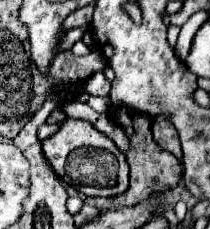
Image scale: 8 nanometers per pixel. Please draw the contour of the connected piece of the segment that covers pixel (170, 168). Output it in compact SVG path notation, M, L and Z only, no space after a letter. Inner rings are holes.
M109 106L109 118L129 136L129 150L125 152L127 156L127 162L131 166L131 184L129 184L129 190L115 196L113 198L113 204L115 208L121 208L121 206L135 206L139 202L143 202L145 198L151 196L151 192L157 192L157 190L165 190L165 188L175 188L179 178L181 178L181 162L169 154L167 150L163 150L155 140L153 140L153 134L151 134L151 124L153 124L153 118L149 114L143 114L143 112L137 112L137 110L131 110L131 108L125 108L125 106Z

